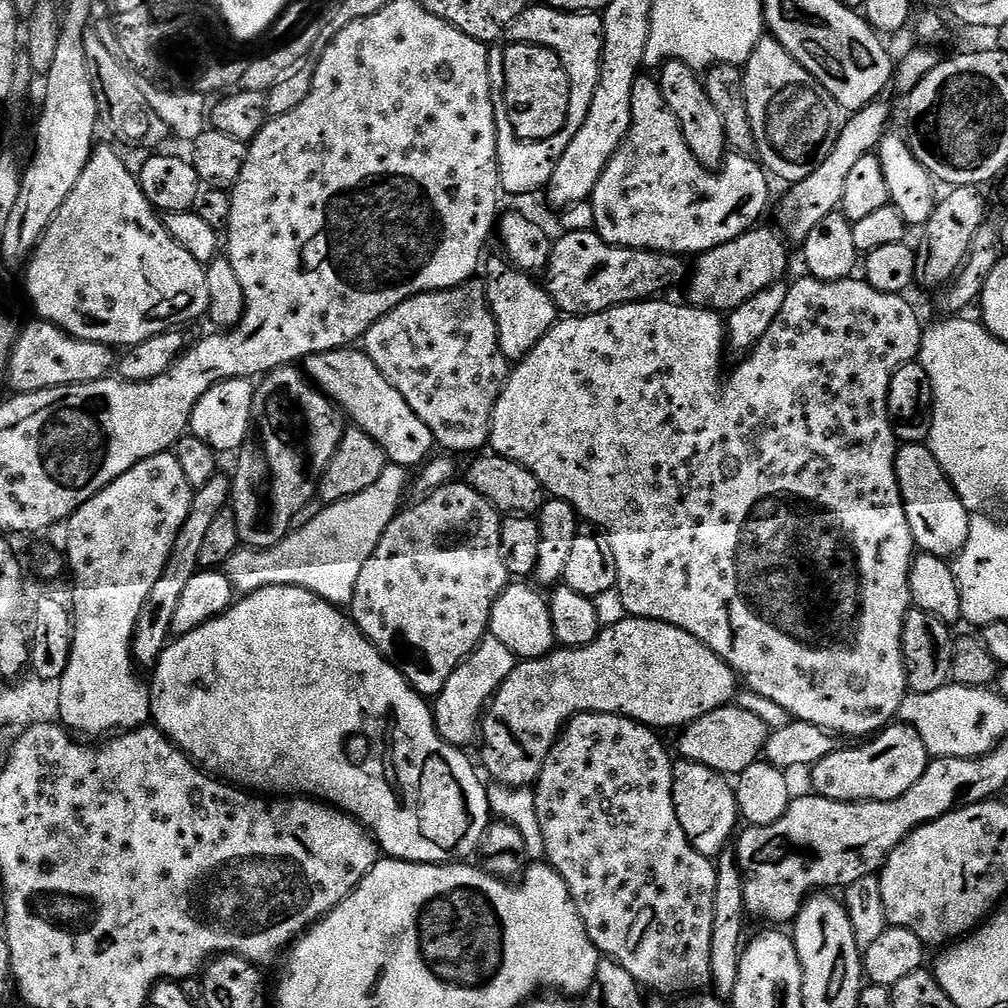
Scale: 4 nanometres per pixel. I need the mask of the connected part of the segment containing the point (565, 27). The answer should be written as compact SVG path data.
M529 6L508 28L512 31L512 36L520 36L520 40L544 40L544 44L560 48L560 52L564 52L564 64L572 68L572 80L576 80L576 96L572 96L572 124L568 124L568 132L564 132L564 136L556 136L556 140L548 140L548 144L516 144L516 140L512 140L512 128L508 128L508 120L504 120L504 108L500 108L500 52L488 53L490 90L496 115L500 186L507 195L509 192L512 196L528 196L539 188L540 191L547 189L554 174L554 166L558 166L562 154L566 154L566 146L574 142L578 130L582 130L582 122L586 122L596 80L600 76L604 21L599 15L590 12L559 12L556 8L547 6Z

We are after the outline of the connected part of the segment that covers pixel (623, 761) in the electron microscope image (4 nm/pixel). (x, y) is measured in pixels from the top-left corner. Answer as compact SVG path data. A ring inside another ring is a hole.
M583 712L572 717L567 724L564 725L564 730L560 734L559 740L550 750L550 754L546 758L544 768L540 772L540 777L536 779L534 791L536 794L536 809L538 810L538 826L542 826L542 838L544 839L544 856L547 863L551 864L552 869L563 878L566 886L570 890L572 900L576 904L578 914L582 918L582 922L586 926L586 934L590 934L590 938L594 942L594 946L607 959L616 960L620 966L625 967L630 974L634 974L637 984L645 989L653 988L653 993L668 994L664 992L684 992L682 994L696 994L701 990L707 989L711 985L711 939L713 937L714 927L714 894L716 884L717 865L711 859L702 854L698 854L698 850L692 848L692 844L686 838L686 834L682 830L682 822L678 822L678 814L674 810L674 794L672 793L672 765L674 756L668 753L666 745L660 741L661 733L655 728L647 728L644 724L639 724L636 720L631 720L625 716L615 716L614 714L602 714L601 712Z

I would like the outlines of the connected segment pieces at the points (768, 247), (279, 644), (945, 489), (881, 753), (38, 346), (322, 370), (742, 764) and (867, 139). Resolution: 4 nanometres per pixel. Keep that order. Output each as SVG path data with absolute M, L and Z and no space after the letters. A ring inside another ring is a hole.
M764 227L751 228L749 232L744 232L714 250L699 253L695 257L696 265L693 268L691 265L690 275L686 280L687 303L701 310L727 314L742 306L742 302L754 298L754 294L766 290L771 284L781 283L785 279L784 271L788 268L789 245L775 227Z
M266 586L266 587L265 587L265 588L263 588L263 589L262 589L262 590L258 590L258 591L257 591L257 592L249 592L249 593L247 593L247 595L245 595L245 596L244 596L244 597L243 597L243 598L240 598L240 599L237 599L237 600L236 600L236 601L235 601L235 603L233 603L233 605L232 605L232 607L230 607L230 608L228 608L228 609L227 609L227 610L226 610L226 611L224 611L224 612L223 612L223 614L222 614L222 615L221 615L221 616L215 616L215 618L213 618L213 620L207 620L207 621L206 621L206 622L205 622L205 624L203 624L203 625L202 625L202 626L198 626L198 630L190 630L190 634L186 634L186 635L185 635L185 636L178 636L178 637L175 637L175 639L173 639L173 640L172 640L172 641L171 641L171 643L169 643L169 645L168 645L168 647L167 647L167 648L165 648L165 649L164 649L164 652L163 652L163 654L162 654L162 655L160 655L160 661L158 661L158 663L157 663L157 664L156 664L156 667L155 667L155 669L154 669L154 671L153 671L153 672L152 672L152 673L151 673L151 676L152 676L152 675L153 675L153 676L152 676L152 680L151 680L151 679L150 679L150 695L151 695L151 698L152 698L152 720L153 720L153 721L154 721L154 724L155 724L155 727L157 727L157 728L159 728L159 729L160 729L160 731L161 731L161 732L164 732L164 733L166 733L166 735L167 735L167 736L168 736L168 739L169 739L169 740L171 740L171 741L172 741L172 743L173 743L173 744L175 744L175 745L176 745L176 747L178 747L178 748L180 748L180 749L182 749L182 751L184 751L184 752L185 752L185 754L187 754L187 755L188 755L188 756L190 756L190 757L192 757L192 759L193 759L193 760L195 760L195 761L196 761L196 763L197 763L197 764L199 764L199 765L200 765L200 767L201 767L201 768L203 768L203 769L205 769L205 770L207 770L207 771L208 771L208 772L209 772L209 773L212 773L212 774L215 774L215 775L216 775L216 776L217 776L217 777L220 777L220 778L223 778L223 779L224 779L224 780L225 780L225 781L228 781L228 782L231 782L231 783L232 783L232 784L233 784L233 785L236 785L236 786L239 786L239 787L241 787L241 788L243 788L243 789L245 789L245 790L251 790L251 791L252 791L252 792L253 792L253 793L256 793L256 794L268 794L268 793L272 793L272 794L299 794L299 795L300 795L300 796L301 796L301 797L304 797L304 798L315 798L315 799L316 799L316 800L317 800L317 801L320 801L320 802L327 802L327 803L328 803L328 804L329 804L329 805L331 805L331 807L334 807L334 808L339 808L339 809L340 809L340 811L341 811L341 812L347 812L347 813L348 813L348 815L349 815L349 816L353 816L353 817L354 817L354 818L355 818L355 819L356 819L356 820L359 820L359 821L360 821L360 823L361 823L361 824L363 824L363 825L364 825L364 827L365 827L365 828L367 828L367 829L369 829L369 830L370 830L370 831L371 831L371 833L372 833L372 835L373 835L373 837L374 837L374 839L375 839L375 841L376 841L376 843L377 843L377 845L378 845L378 848L379 848L379 851L380 851L380 852L381 852L381 853L383 853L383 855L384 855L384 856L385 856L385 857L388 857L388 858L391 858L391 859L393 859L393 860L408 860L408 861L409 861L409 862L410 862L410 863L412 863L412 864L451 864L451 863L453 863L453 862L464 862L464 861L467 861L467 860L468 860L468 859L469 859L469 858L472 858L472 855L473 855L473 856L474 856L474 857L475 857L475 856L476 856L476 855L477 855L477 853L479 853L479 851L480 851L480 843L481 843L481 842L482 842L482 838L483 838L483 837L484 837L484 831L485 831L485 830L487 830L487 828L488 828L488 825L489 825L489 823L490 823L490 809L489 809L489 807L488 807L488 790L487 790L487 787L486 787L486 784L485 784L485 781L483 781L483 782L482 782L482 781L480 781L480 776L481 776L481 773L480 773L480 772L479 772L479 771L478 771L478 768L477 768L477 772L478 772L478 773L476 773L476 768L475 768L475 766L474 766L474 765L472 765L472 760L471 760L471 758L470 758L470 757L468 757L468 756L467 756L467 755L468 755L468 754L469 754L469 753L468 753L468 752L467 752L467 751L464 751L464 750L461 750L461 749L458 749L458 748L455 748L455 747L454 747L454 746L453 746L453 745L452 745L452 744L448 744L448 743L446 743L446 741L444 741L444 739L443 739L443 738L442 738L442 737L440 737L440 735L439 735L439 734L438 734L438 730L437 730L437 729L436 729L436 718L435 718L435 715L434 715L434 712L433 712L433 709L432 709L432 708L431 708L431 707L430 707L430 704L429 704L429 701L428 701L428 700L427 700L427 699L425 699L425 697L423 697L423 696L421 696L421 695L420 695L420 693L419 693L419 692L415 692L415 690L414 690L414 689L412 689L412 687L411 687L411 686L410 686L410 685L408 685L408 680L407 680L407 679L406 679L406 678L405 678L405 676L404 676L404 675L402 675L402 674L401 674L401 673L400 673L400 672L399 672L399 671L398 671L398 669L397 669L397 668L396 668L396 667L395 667L395 666L393 666L393 665L392 665L392 663L390 663L390 661L389 661L389 660L385 660L385 659L384 659L384 657L383 657L383 656L381 656L381 654L380 654L380 649L379 649L379 648L376 648L376 647L375 647L375 646L374 646L374 645L372 645L372 643L371 643L371 642L370 642L370 641L369 641L369 640L367 640L367 638L366 638L366 637L364 637L364 635L363 635L363 634L362 634L362 633L361 633L361 632L360 632L360 630L359 630L359 628L357 628L357 626L356 626L356 621L355 621L355 620L353 620L353 619L352 619L352 617L351 617L351 615L348 615L348 614L345 614L345 613L344 613L344 616L343 616L343 614L342 614L342 613L340 613L340 612L343 612L343 611L341 611L341 609L340 609L340 608L339 608L339 607L337 607L337 605L334 605L334 604L331 604L331 603L330 603L330 602L326 602L326 601L325 601L325 600L324 600L324 599L323 599L323 598L322 598L322 597L320 597L320 596L319 596L319 595L318 595L318 594L314 594L314 593L313 593L313 592L311 592L311 591L310 591L310 590L306 590L306 589L305 589L305 588L299 588L299 587L298 587L298 586Z
M901 443L896 450L896 477L902 494L902 502L906 510L906 520L910 522L910 534L914 534L914 542L920 552L929 552L945 558L955 557L966 546L966 538L970 538L970 522L972 516L968 507L961 502L948 475L938 466L938 458L928 449L927 443Z
M903 722L893 723L861 744L861 748L841 747L812 765L815 795L831 800L897 800L922 778L930 759L918 730Z
M33 319L33 324L19 329L16 344L8 361L8 380L17 393L37 392L71 384L89 384L105 379L113 371L113 349L106 344L79 340L49 320Z
M359 347L319 352L307 357L302 368L308 379L335 402L336 407L355 427L370 434L382 446L391 463L399 468L416 470L433 455L437 442L430 426L426 426L426 422L422 422L422 418L410 410L406 398L402 398L402 394L390 386L382 370L378 370L378 366L374 366L374 362L370 362L370 358Z
M729 706L719 708L702 718L698 718L679 733L680 753L683 759L713 768L729 778L739 776L746 766L761 759L764 747L770 735L770 724L767 724L756 712L748 708Z
M871 103L851 113L844 121L844 129L834 150L830 150L830 158L826 158L826 162L822 162L822 166L818 166L814 174L810 174L804 180L795 181L789 187L792 189L784 196L784 205L780 208L781 225L779 224L789 241L802 242L810 234L810 230L814 230L814 226L818 226L822 218L826 218L826 214L839 209L842 190L846 190L846 177L849 176L850 170L859 160L869 156L873 150L879 149L881 140L889 131L888 108L882 103Z

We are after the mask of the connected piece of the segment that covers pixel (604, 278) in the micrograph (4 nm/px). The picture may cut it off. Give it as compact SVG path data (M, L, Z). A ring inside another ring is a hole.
M595 230L564 232L561 237L552 245L542 284L565 317L589 316L623 304L651 300L667 293L664 291L675 280L683 281L686 276L685 261L675 254L647 252L645 248L619 248L606 243Z

